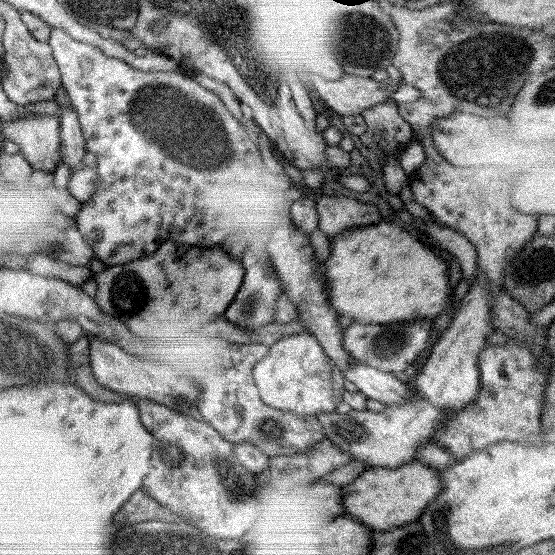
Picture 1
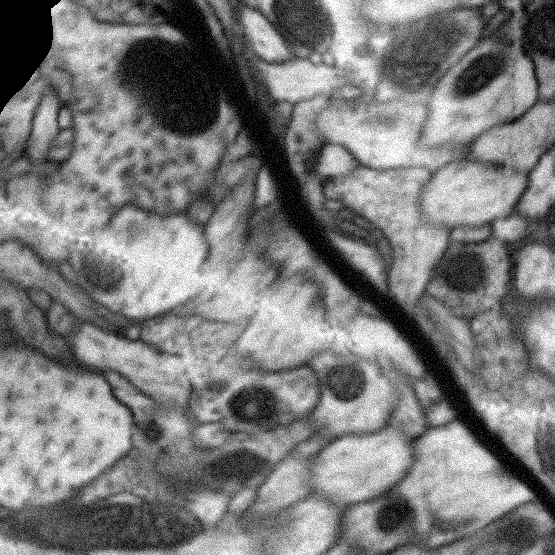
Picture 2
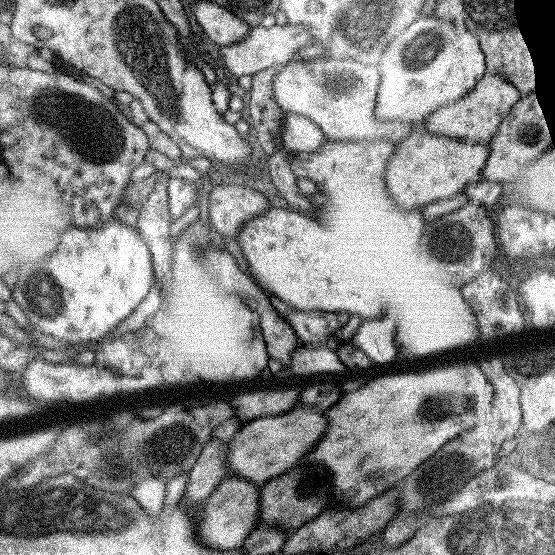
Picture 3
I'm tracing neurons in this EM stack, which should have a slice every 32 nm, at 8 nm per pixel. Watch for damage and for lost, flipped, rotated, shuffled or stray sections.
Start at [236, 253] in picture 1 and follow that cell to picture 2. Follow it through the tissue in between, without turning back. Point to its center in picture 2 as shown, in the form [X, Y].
[200, 209]

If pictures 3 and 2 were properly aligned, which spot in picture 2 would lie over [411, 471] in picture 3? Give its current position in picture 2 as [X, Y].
[479, 527]

